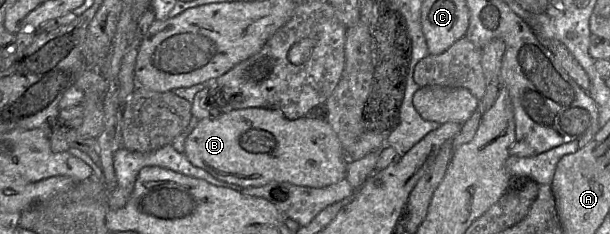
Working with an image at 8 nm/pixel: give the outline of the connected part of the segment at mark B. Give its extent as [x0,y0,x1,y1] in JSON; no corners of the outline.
[183,108,350,188]

